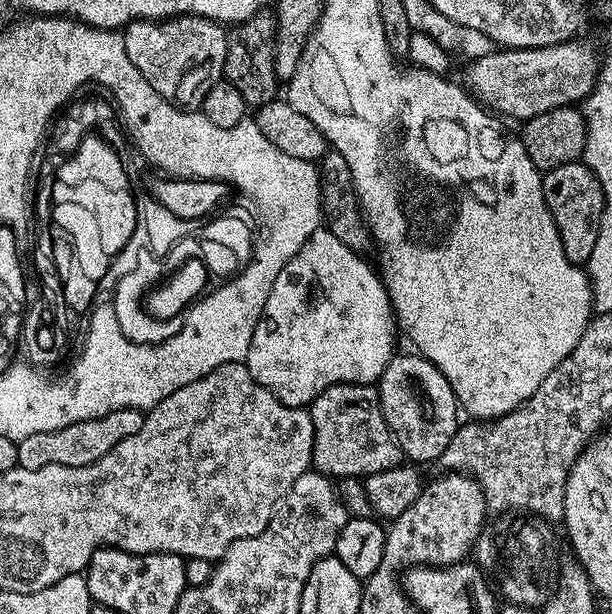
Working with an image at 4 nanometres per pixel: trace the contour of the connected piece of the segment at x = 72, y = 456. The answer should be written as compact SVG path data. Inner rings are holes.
M123 408L119 412L107 412L107 416L99 416L95 420L83 420L75 424L67 424L67 428L59 428L55 432L35 432L35 436L27 436L27 440L17 443L17 464L23 470L47 468L47 464L63 464L64 466L86 466L95 464L115 444L127 440L127 436L135 436L139 428L143 428L145 414L140 410Z

